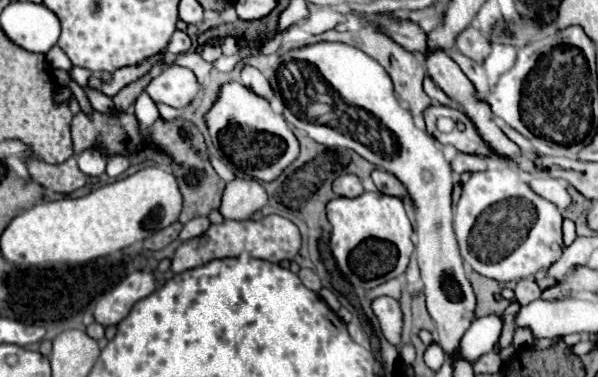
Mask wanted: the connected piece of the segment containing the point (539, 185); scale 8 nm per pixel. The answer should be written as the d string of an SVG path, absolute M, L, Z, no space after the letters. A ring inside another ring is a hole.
M532 177L532 179L528 181L528 185L530 185L538 195L542 195L542 197L548 199L548 201L552 201L560 211L564 211L564 209L570 205L570 201L572 201L570 195L568 195L568 191L566 191L568 183L562 181L562 179Z

